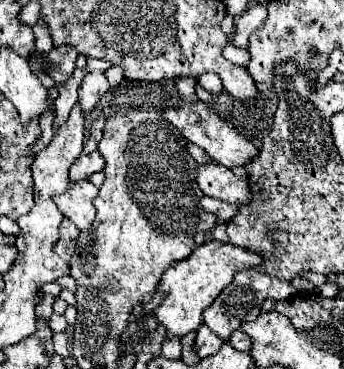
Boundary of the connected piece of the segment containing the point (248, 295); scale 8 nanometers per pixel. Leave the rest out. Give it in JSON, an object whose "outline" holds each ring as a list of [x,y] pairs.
{"outline":[[[249,268],[249,270],[243,270],[239,274],[235,274],[233,278],[233,284],[227,286],[215,300],[215,304],[211,304],[205,312],[203,312],[203,322],[213,330],[217,332],[217,336],[221,338],[229,338],[243,322],[249,322],[249,320],[255,320],[259,314],[261,314],[261,304],[267,300],[267,298],[273,298],[273,300],[285,300],[289,296],[293,296],[297,290],[291,286],[291,282],[285,282],[285,280],[279,280],[275,276],[269,276],[269,274],[261,274],[259,270],[255,268]]]}

